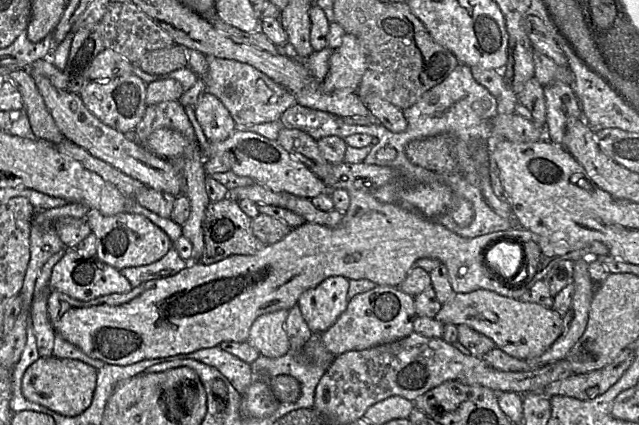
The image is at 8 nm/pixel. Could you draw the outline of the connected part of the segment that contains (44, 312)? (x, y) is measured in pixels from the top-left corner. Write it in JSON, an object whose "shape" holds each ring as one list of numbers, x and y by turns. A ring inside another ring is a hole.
{"shape":[[67,248,53,254,42,267,35,284,33,301,30,306,30,324,36,337,40,357,51,357,55,342,55,331,52,327,47,308,49,280,53,266,65,255]]}

